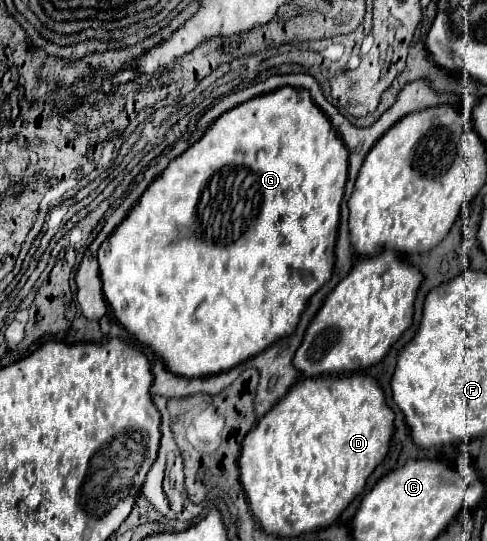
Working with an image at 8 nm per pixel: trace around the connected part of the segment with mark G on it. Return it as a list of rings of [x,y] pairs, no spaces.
[[[282,87],[278,91],[258,95],[224,115],[220,115],[208,131],[196,141],[186,153],[174,159],[164,173],[144,191],[138,203],[130,209],[126,221],[118,225],[118,229],[108,237],[98,249],[100,277],[104,297],[114,313],[114,317],[144,345],[152,347],[156,355],[160,355],[172,373],[182,377],[206,377],[214,373],[228,371],[246,359],[262,353],[276,339],[294,333],[300,315],[310,301],[310,297],[330,279],[334,265],[334,245],[338,235],[340,221],[340,201],[344,195],[348,175],[348,153],[346,145],[338,133],[334,133],[330,119],[312,103],[312,97],[306,89]]]

